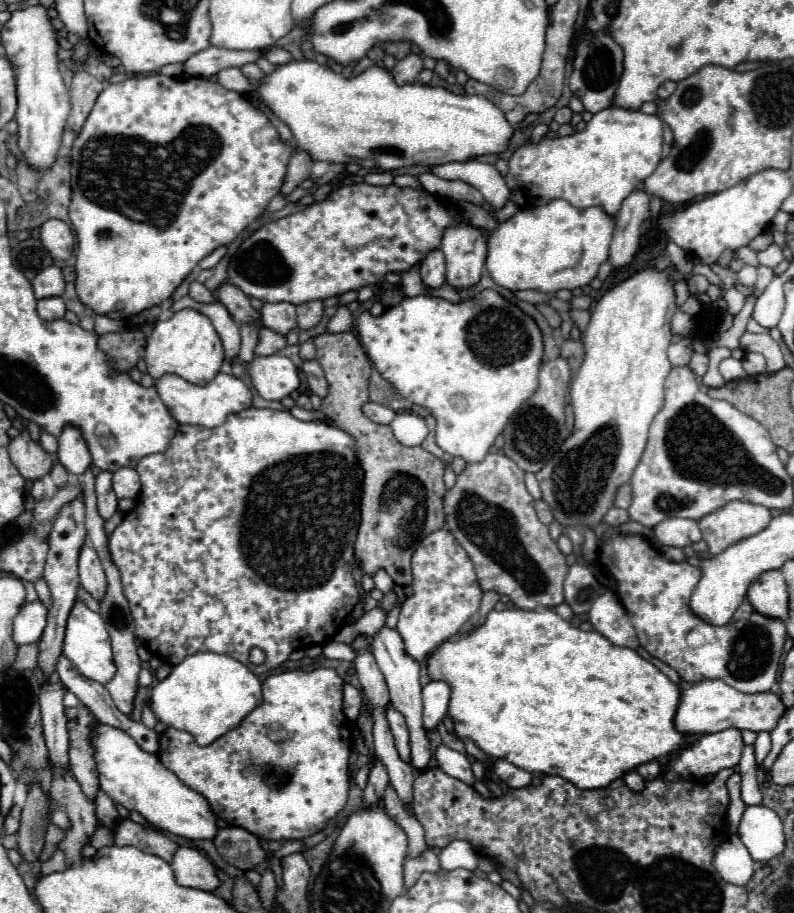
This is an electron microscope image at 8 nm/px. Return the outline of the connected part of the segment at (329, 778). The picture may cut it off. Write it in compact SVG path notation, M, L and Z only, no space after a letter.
M332 669L270 675L262 683L264 703L234 731L228 731L208 747L200 747L188 731L170 727L160 735L158 757L186 787L204 795L212 811L228 825L242 827L266 841L304 839L324 829L324 825L344 809L348 799L352 729L342 713L342 687L344 679Z

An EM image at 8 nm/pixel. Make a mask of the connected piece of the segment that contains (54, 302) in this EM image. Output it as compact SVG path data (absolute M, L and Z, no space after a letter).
M48 297L48 299L40 299L38 301L38 315L44 321L54 321L54 319L62 319L66 313L64 301L62 297Z

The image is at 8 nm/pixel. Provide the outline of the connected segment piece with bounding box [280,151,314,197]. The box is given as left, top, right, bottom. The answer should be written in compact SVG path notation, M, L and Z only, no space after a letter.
M296 151L290 157L288 171L286 171L286 177L284 177L284 183L282 183L282 189L280 189L280 193L284 197L290 195L302 181L306 181L310 177L312 163L314 163L312 157L308 157L308 153L304 153L304 151Z

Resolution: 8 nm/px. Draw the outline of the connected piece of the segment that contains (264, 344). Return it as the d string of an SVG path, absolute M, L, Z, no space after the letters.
M270 329L260 331L260 341L256 347L256 355L274 355L280 349L286 347L286 339L284 337L276 337L276 333L272 333Z

